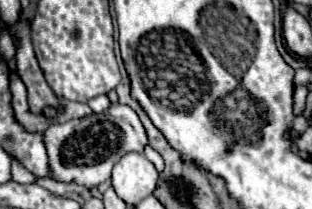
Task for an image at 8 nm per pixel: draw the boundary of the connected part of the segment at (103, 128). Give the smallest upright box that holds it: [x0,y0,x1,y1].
[50,105,148,187]

